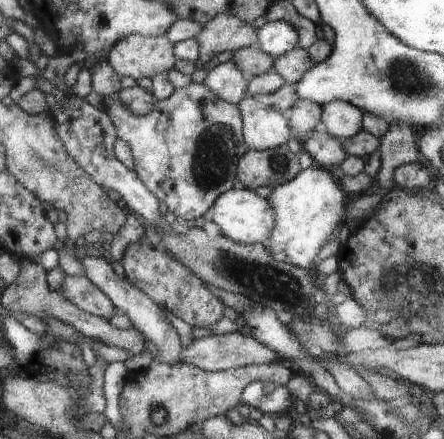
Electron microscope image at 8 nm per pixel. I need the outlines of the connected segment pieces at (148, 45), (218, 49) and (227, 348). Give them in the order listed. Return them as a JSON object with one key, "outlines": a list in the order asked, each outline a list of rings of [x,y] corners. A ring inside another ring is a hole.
{"outlines":[[[[132,34],[113,47],[109,56],[118,74],[135,80],[170,72],[178,60],[176,45],[167,35]]],[[[219,14],[213,21],[206,24],[206,28],[202,30],[202,34],[195,38],[200,42],[200,48],[202,48],[202,62],[210,62],[218,54],[224,54],[224,52],[233,52],[244,47],[252,47],[257,45],[258,42],[258,29],[255,26],[251,26],[243,19],[240,19],[234,14]]],[[[240,332],[226,335],[210,334],[206,338],[194,339],[191,344],[184,348],[182,354],[182,363],[192,364],[192,366],[197,366],[208,372],[234,370],[236,367],[244,367],[250,364],[270,364],[270,362],[275,362],[276,360],[287,363],[274,350],[262,346],[258,340],[254,340],[250,335]]]]}

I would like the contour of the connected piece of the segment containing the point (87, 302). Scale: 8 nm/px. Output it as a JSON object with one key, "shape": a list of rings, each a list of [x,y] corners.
{"shape":[[[68,275],[64,280],[62,292],[76,306],[109,321],[121,313],[112,298],[102,288],[96,286],[91,278]]]}

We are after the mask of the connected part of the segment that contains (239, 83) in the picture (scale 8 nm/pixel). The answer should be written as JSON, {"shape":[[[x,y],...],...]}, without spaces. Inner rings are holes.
{"shape":[[[232,60],[218,65],[213,70],[209,70],[204,83],[212,88],[212,92],[218,98],[240,105],[240,102],[246,96],[248,80]]]}

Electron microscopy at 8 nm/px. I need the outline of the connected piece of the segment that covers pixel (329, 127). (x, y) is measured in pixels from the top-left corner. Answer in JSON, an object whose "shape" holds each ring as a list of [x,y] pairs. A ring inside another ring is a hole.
{"shape":[[[332,101],[323,105],[322,123],[330,136],[341,141],[352,138],[362,130],[364,112],[346,101]]]}

